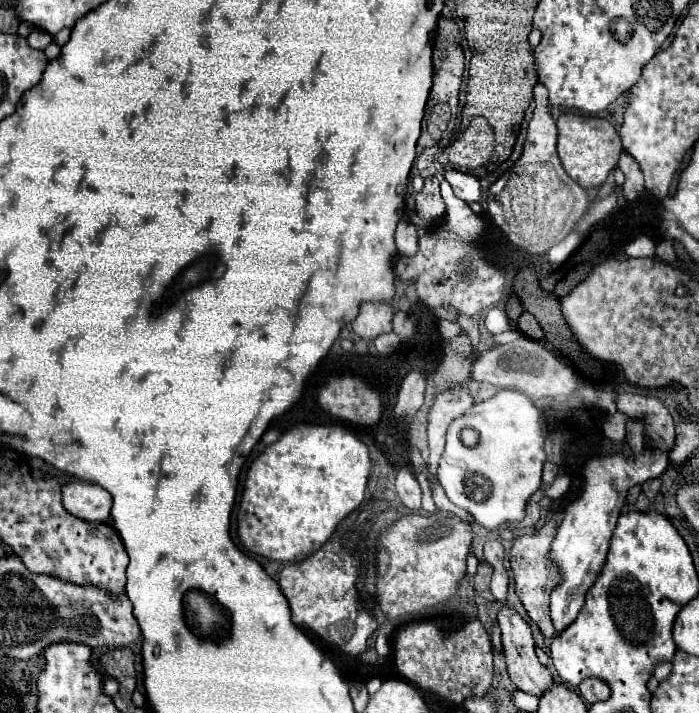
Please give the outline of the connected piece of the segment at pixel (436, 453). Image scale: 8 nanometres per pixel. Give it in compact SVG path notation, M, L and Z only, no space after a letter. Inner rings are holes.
M460 385L440 393L430 409L428 417L428 447L430 447L430 459L428 459L428 473L436 475L438 461L446 445L446 431L448 425L462 417L466 409L472 407L472 395L462 389Z

